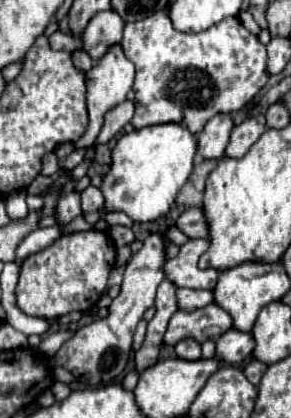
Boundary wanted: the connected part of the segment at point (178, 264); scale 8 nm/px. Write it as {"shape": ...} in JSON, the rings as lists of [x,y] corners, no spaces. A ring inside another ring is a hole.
{"shape":[[[187,240],[175,258],[165,260],[163,272],[169,282],[177,288],[213,290],[219,272],[213,268],[199,270],[199,256],[209,248],[209,240]]]}

